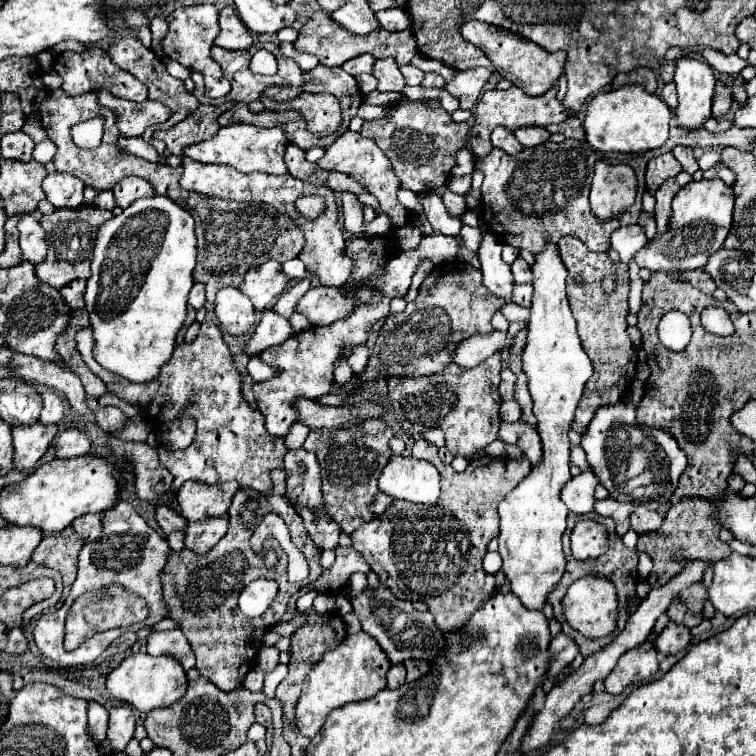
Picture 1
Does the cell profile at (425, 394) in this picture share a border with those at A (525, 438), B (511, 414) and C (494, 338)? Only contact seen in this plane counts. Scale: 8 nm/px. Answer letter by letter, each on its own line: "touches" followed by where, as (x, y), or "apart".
A: touches (498, 430)
B: touches (498, 412)
C: touches (476, 364)

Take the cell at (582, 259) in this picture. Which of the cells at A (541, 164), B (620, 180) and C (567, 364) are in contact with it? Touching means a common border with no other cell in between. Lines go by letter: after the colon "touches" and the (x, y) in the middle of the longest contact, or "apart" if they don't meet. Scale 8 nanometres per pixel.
A: touches (583, 242)
B: apart
C: touches (576, 331)

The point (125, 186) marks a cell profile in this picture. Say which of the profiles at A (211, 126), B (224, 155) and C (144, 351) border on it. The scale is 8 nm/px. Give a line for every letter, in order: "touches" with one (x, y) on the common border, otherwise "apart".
A: apart
B: apart
C: touches (138, 198)

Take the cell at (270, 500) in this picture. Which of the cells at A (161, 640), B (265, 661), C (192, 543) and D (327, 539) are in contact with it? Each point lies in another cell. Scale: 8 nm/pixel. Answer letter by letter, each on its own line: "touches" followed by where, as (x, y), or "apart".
A: touches (189, 644)
B: touches (257, 653)
C: touches (214, 544)
D: touches (297, 513)

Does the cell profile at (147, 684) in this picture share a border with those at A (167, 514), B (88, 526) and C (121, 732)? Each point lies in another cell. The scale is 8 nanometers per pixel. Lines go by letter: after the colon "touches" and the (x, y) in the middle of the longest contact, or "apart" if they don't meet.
A: apart
B: apart
C: touches (128, 705)

